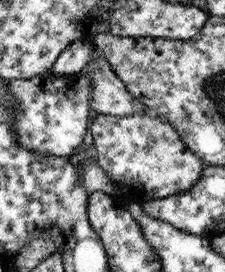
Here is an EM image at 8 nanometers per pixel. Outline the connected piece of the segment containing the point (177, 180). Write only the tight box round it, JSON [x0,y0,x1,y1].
[89,114,206,205]

